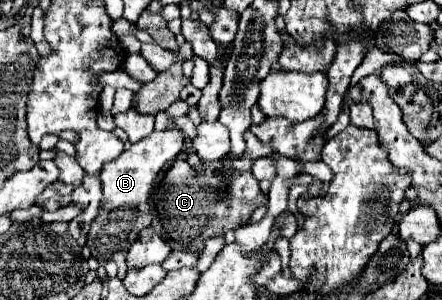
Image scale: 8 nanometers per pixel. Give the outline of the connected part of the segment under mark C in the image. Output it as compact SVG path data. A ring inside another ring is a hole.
M250 130L246 132L246 150L242 152L242 158L234 158L230 162L230 182L226 182L226 200L228 204L216 204L212 202L212 192L218 190L218 166L222 162L202 162L198 166L190 166L186 160L176 160L162 178L158 178L156 188L154 188L154 210L162 222L162 228L166 236L176 244L178 250L188 250L188 252L202 252L204 242L222 236L228 230L234 230L242 224L246 224L252 216L252 212L268 202L268 196L260 190L258 180L252 176L252 164L262 158L272 154L270 146L260 142Z

